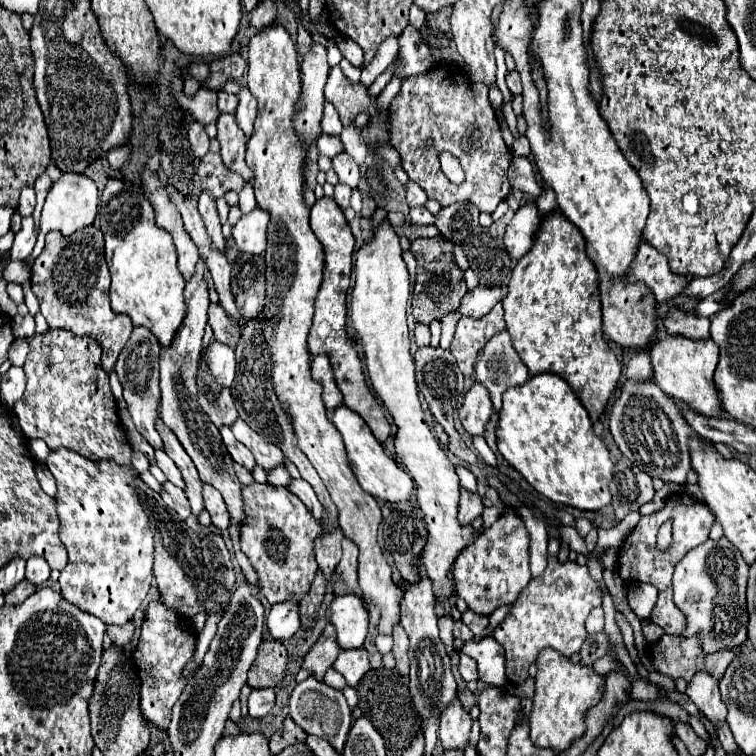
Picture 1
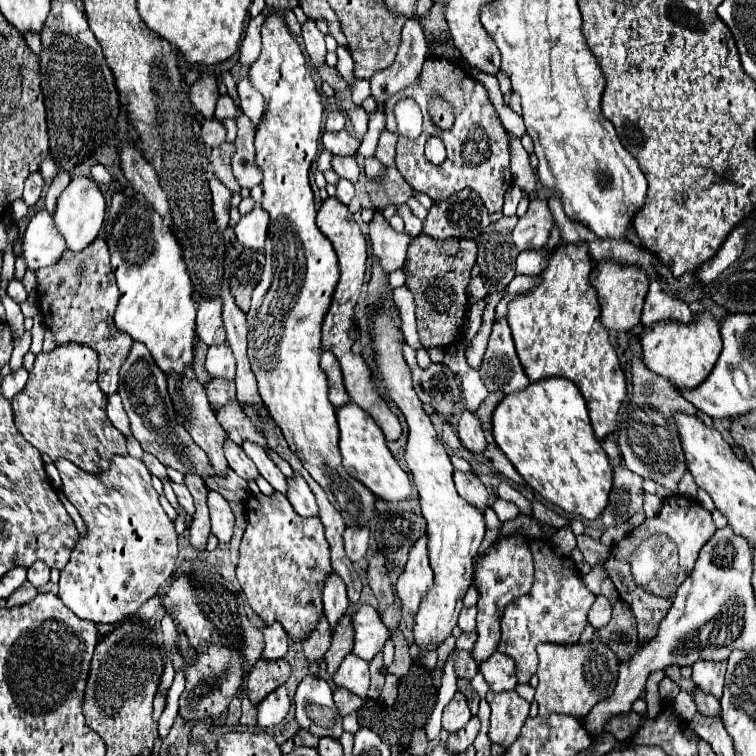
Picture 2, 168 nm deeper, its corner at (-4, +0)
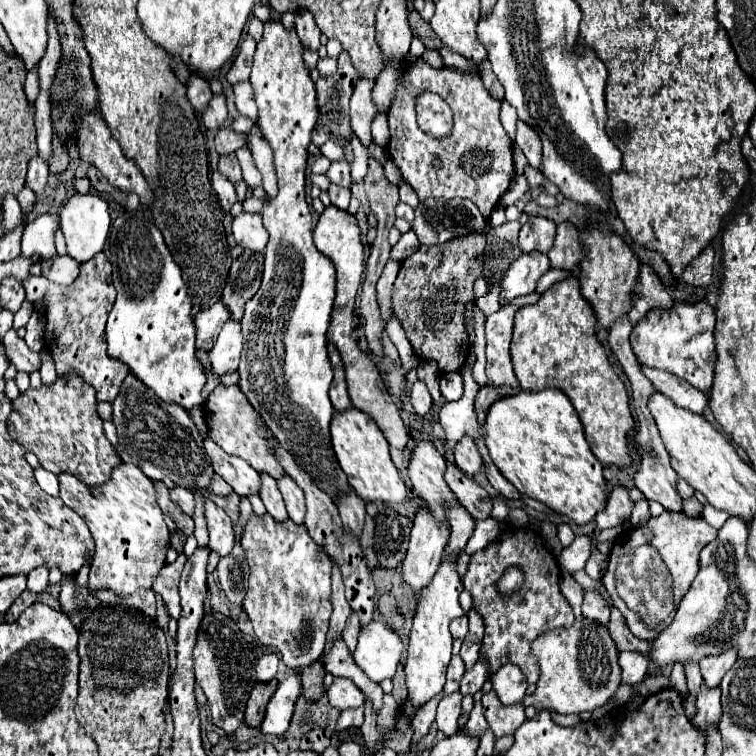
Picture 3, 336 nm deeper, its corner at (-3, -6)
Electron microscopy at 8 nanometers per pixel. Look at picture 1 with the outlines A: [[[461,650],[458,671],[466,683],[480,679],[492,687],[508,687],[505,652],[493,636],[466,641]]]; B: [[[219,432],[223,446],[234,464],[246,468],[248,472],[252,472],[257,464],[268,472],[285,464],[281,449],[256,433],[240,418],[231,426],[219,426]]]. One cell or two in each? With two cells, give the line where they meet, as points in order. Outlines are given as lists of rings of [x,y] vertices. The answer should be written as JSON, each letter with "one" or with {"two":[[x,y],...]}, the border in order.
{"A":{"two":[[460,652],[468,654],[476,661],[479,678]]},"B":{"two":[[229,426],[233,436],[251,453],[256,464]]}}

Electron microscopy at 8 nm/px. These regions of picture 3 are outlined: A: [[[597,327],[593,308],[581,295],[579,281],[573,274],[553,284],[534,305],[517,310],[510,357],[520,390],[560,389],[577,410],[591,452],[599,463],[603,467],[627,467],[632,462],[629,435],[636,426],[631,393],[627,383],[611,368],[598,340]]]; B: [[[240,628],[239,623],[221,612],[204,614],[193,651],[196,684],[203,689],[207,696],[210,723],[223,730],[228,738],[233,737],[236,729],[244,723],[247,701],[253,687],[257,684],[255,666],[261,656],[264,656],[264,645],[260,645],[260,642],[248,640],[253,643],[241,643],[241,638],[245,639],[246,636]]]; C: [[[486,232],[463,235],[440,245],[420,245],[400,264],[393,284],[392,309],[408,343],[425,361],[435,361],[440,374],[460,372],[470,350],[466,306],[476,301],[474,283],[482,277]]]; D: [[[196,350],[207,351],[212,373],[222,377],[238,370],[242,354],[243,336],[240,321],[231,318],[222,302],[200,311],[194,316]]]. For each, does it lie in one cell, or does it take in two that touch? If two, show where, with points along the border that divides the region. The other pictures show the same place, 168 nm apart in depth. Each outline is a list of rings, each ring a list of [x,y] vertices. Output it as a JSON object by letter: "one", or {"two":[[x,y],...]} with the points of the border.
{"A":"one","B":"one","C":"one","D":{"two":[[230,318],[222,324],[209,351]]}}

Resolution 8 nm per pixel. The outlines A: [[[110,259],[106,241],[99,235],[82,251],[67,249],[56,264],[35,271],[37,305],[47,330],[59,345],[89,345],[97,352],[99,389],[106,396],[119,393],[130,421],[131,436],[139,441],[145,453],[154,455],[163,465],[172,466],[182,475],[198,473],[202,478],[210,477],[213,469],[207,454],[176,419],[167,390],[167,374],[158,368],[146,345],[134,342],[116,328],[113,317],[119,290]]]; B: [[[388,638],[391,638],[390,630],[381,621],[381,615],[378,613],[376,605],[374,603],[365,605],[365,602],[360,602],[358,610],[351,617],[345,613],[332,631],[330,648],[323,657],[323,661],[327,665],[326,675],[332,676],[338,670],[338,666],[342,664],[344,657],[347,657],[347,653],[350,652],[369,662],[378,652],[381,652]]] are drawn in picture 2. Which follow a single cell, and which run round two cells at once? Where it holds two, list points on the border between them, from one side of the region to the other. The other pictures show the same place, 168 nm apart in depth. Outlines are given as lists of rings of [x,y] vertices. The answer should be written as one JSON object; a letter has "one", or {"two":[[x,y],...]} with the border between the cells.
{"A":{"two":[[134,342],[120,366],[117,392]]},"B":{"two":[[351,617],[350,622],[353,630],[351,651]]}}

